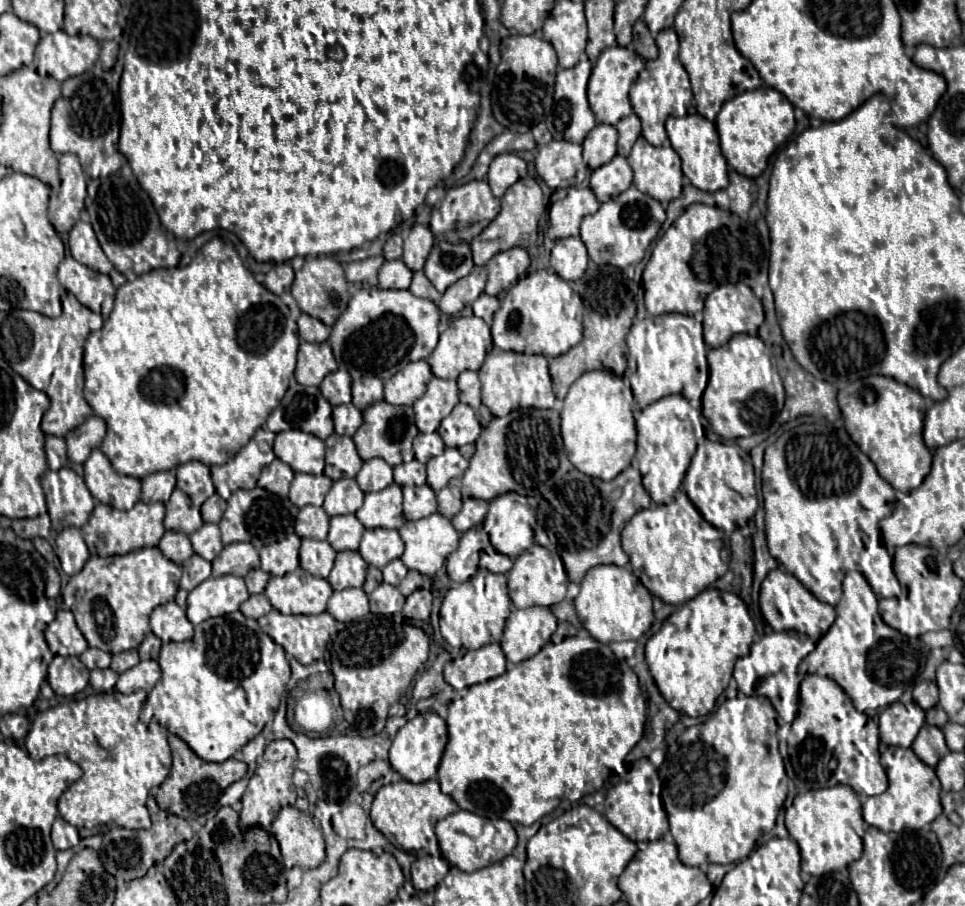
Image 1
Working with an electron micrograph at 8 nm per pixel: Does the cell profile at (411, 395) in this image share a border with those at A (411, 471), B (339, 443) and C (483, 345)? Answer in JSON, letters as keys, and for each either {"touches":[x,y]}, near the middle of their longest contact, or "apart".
{"A":"apart","B":"apart","C":{"touches":[429,367]}}

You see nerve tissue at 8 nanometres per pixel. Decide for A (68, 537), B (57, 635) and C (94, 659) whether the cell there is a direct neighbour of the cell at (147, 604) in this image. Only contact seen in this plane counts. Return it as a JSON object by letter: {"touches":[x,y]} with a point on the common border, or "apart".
{"A":{"touches":[81,569]},"B":{"touches":[77,624]},"C":{"touches":[101,649]}}

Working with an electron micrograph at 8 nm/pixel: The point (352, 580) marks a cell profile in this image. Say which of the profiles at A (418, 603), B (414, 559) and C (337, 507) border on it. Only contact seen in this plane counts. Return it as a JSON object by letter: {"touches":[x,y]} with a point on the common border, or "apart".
{"A":"apart","B":"apart","C":"apart"}

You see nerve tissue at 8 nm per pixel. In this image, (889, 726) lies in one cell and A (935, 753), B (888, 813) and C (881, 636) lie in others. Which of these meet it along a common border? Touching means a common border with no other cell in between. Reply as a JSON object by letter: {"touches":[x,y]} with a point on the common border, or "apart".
{"A":{"touches":[917,734]},"B":{"touches":[895,744]},"C":{"touches":[888,706]}}

